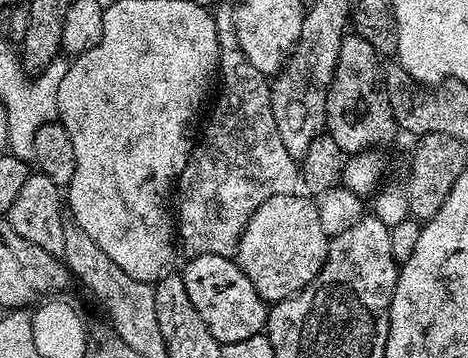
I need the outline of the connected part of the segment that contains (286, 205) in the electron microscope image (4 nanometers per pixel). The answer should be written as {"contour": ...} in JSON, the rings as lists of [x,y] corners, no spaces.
{"contour":[[[303,194],[279,195],[262,201],[250,217],[247,229],[240,235],[234,256],[242,273],[250,277],[250,285],[271,305],[297,295],[322,269],[328,256],[330,236],[318,221],[318,209],[311,198]]]}

